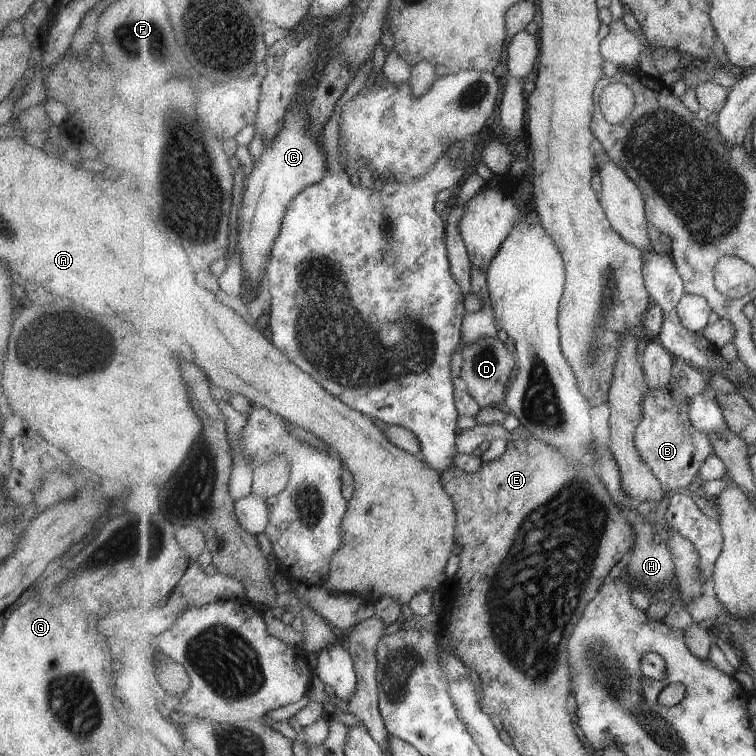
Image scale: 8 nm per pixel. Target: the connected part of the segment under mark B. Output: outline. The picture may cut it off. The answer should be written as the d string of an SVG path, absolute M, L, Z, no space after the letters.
M669 390L650 391L643 401L644 419L636 434L636 443L643 460L671 493L687 491L691 482L698 481L700 470L714 446L703 431L694 427L690 417L690 398Z

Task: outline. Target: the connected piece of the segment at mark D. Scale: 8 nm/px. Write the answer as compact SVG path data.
M483 337L476 343L467 345L462 352L464 361L461 365L461 378L468 386L468 391L479 403L479 409L495 406L503 402L508 393L507 382L511 381L517 368L515 354L507 350L507 346L497 337Z

